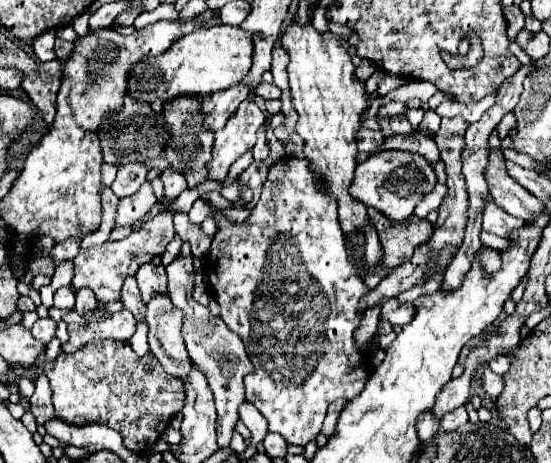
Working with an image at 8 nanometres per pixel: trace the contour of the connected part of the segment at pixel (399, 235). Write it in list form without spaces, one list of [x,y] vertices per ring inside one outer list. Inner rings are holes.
[[[370,207],[368,217],[378,231],[380,245],[384,249],[384,261],[372,269],[365,269],[366,274],[380,272],[382,267],[398,267],[412,257],[416,247],[428,243],[430,235],[434,233],[434,225],[428,219],[419,219],[415,215],[411,215],[408,221],[394,223],[392,219],[386,219],[386,215]]]

